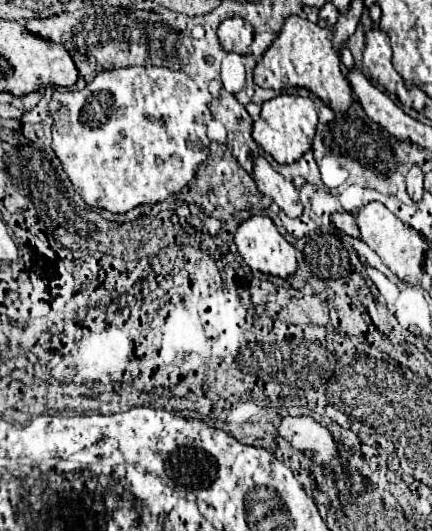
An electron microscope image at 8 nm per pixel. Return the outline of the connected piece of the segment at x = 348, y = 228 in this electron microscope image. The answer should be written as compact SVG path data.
M336 212L336 214L332 214L332 222L336 224L336 228L338 228L340 232L344 232L344 234L348 234L348 236L352 236L352 238L358 238L358 236L360 236L360 234L358 234L356 220L354 220L352 214L348 214L348 212Z

